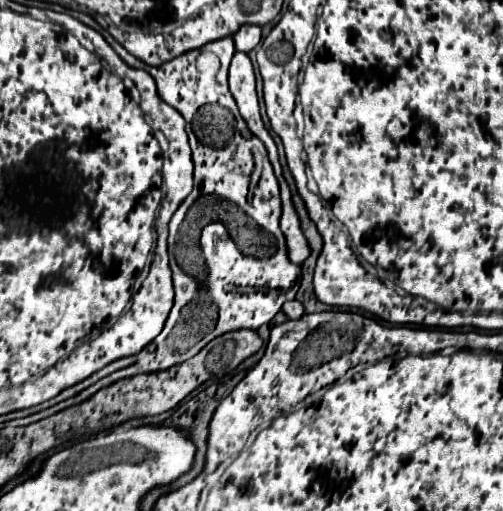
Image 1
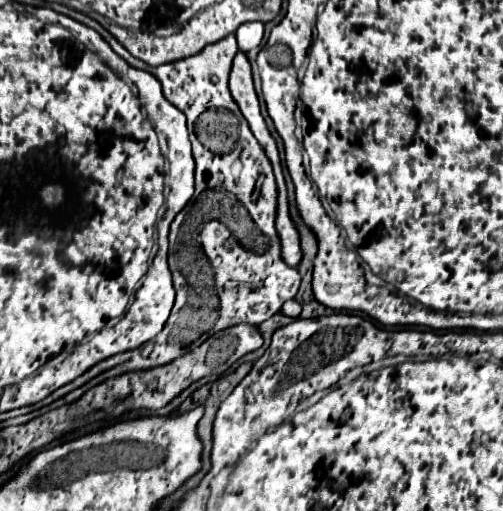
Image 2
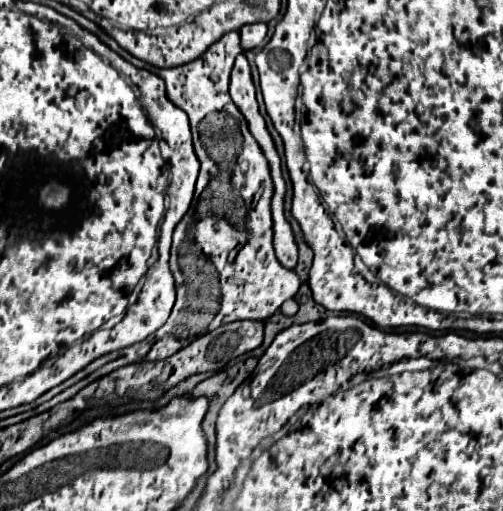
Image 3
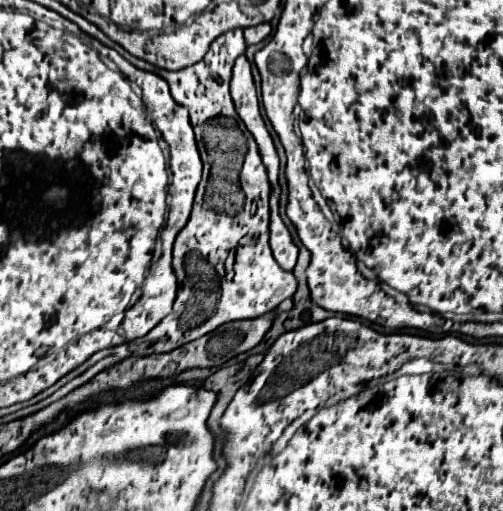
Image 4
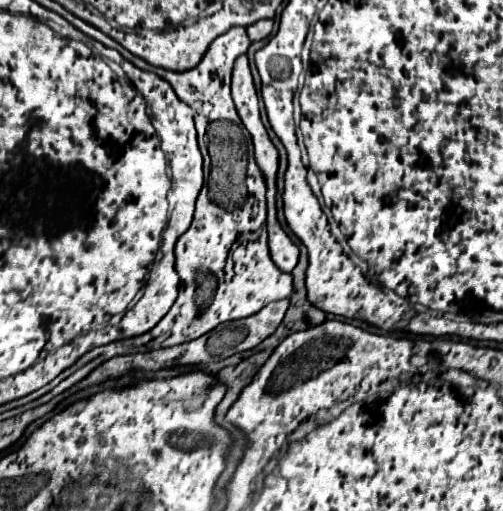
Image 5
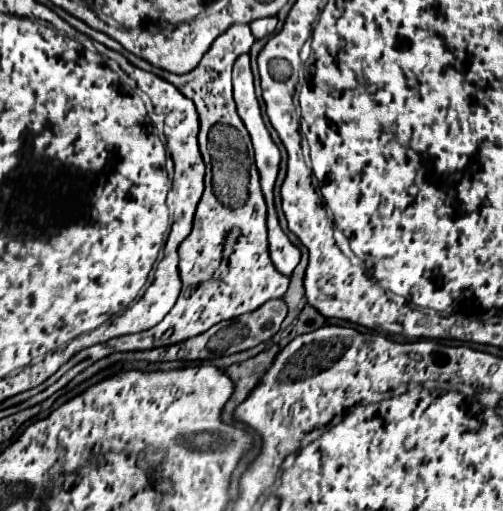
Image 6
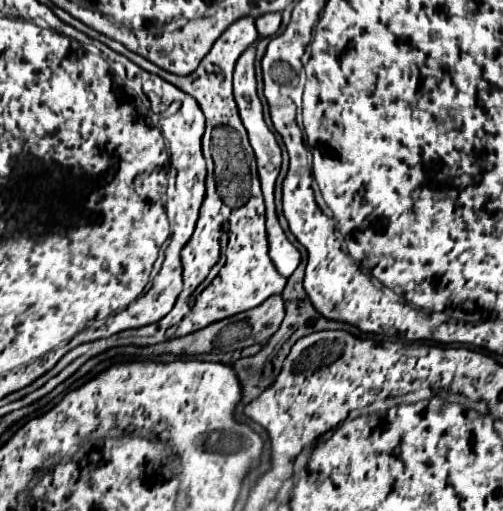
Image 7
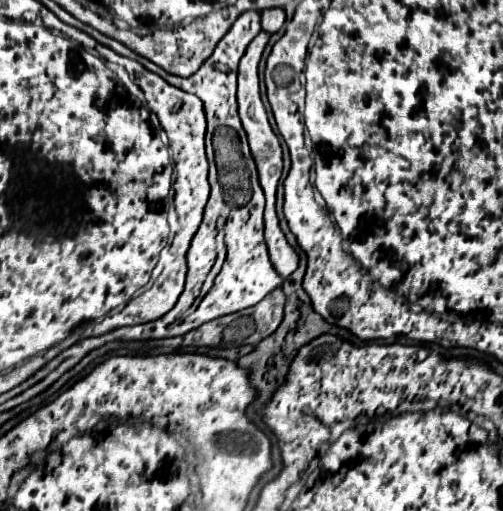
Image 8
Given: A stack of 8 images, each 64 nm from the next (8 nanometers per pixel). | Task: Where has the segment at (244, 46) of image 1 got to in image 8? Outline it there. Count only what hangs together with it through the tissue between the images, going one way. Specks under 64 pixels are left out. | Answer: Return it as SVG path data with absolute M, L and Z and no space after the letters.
M266 8L266 10L262 10L262 30L270 32L270 34L278 32L282 28L284 20L286 20L284 8Z

